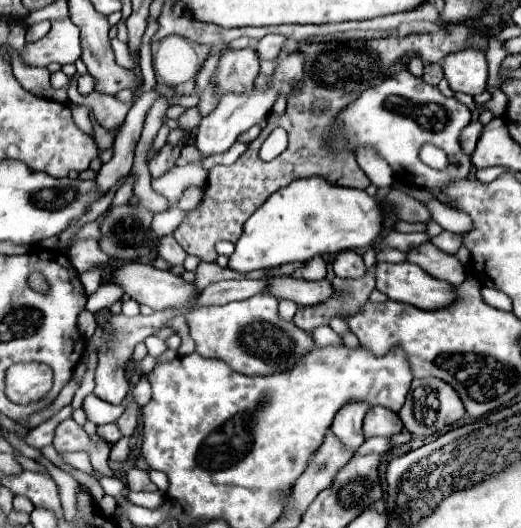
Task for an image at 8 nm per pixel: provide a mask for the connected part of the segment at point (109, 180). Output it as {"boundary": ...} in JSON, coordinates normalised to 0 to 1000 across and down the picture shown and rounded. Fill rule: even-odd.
{"boundary":[[[294,170],[271,178],[271,186],[251,201],[236,239],[228,242],[225,258],[221,258],[221,273],[217,273],[217,299],[194,314],[182,348],[190,352],[190,364],[209,364],[225,341],[232,341],[236,333],[244,333],[251,326],[255,314],[255,292],[259,292],[259,277],[267,269],[271,258],[271,242],[274,242],[274,227],[278,216],[286,208],[286,201],[298,193],[305,178],[298,178]]]}

